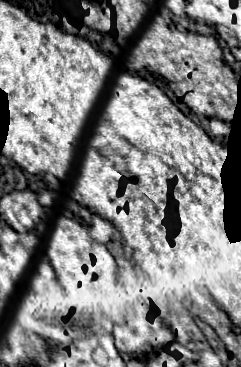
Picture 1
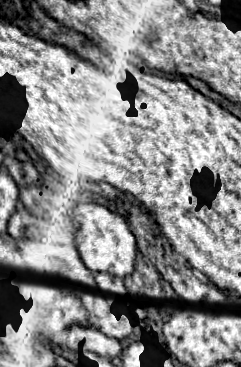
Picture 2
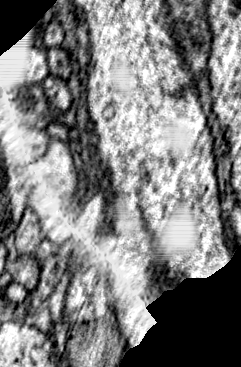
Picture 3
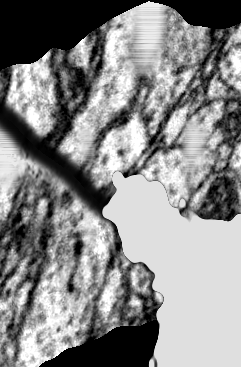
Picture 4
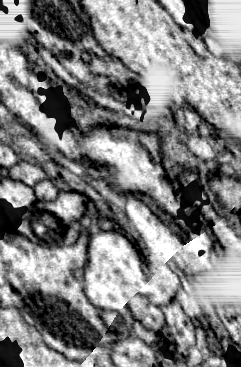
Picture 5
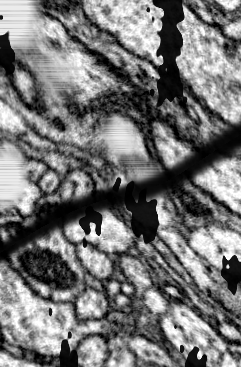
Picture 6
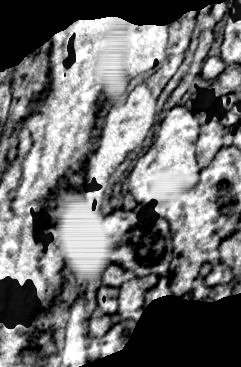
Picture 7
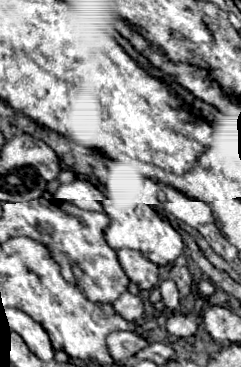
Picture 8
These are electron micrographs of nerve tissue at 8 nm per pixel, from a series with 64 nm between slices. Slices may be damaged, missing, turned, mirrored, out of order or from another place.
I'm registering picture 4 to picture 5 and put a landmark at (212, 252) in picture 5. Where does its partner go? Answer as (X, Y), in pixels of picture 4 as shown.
(120, 120)

